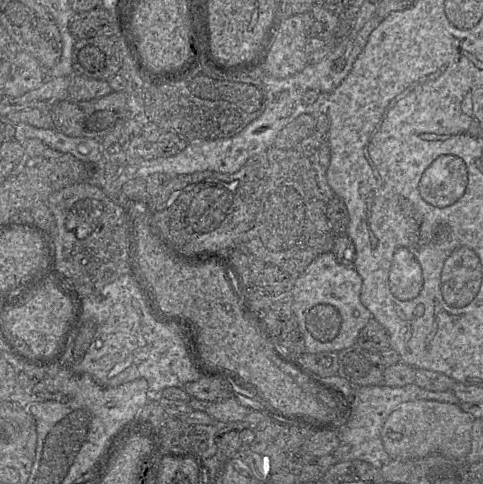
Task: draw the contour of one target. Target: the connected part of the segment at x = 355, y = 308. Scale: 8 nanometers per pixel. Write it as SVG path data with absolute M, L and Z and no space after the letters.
M333 252L318 256L294 279L291 290L292 313L299 324L307 353L339 352L356 344L360 331L373 318L371 312L360 301L361 287L362 278L355 268L340 264Z

